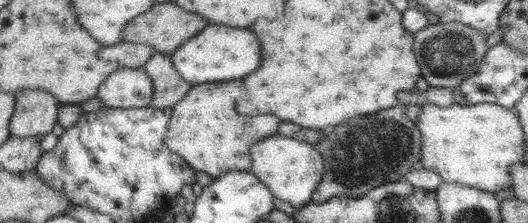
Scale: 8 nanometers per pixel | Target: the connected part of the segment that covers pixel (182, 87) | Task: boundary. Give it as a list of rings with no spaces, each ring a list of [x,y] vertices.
[[[155,53],[140,70],[145,71],[153,83],[153,96],[150,102],[153,108],[174,107],[193,87],[179,75],[178,71],[175,71],[175,64],[171,63],[170,54]]]

